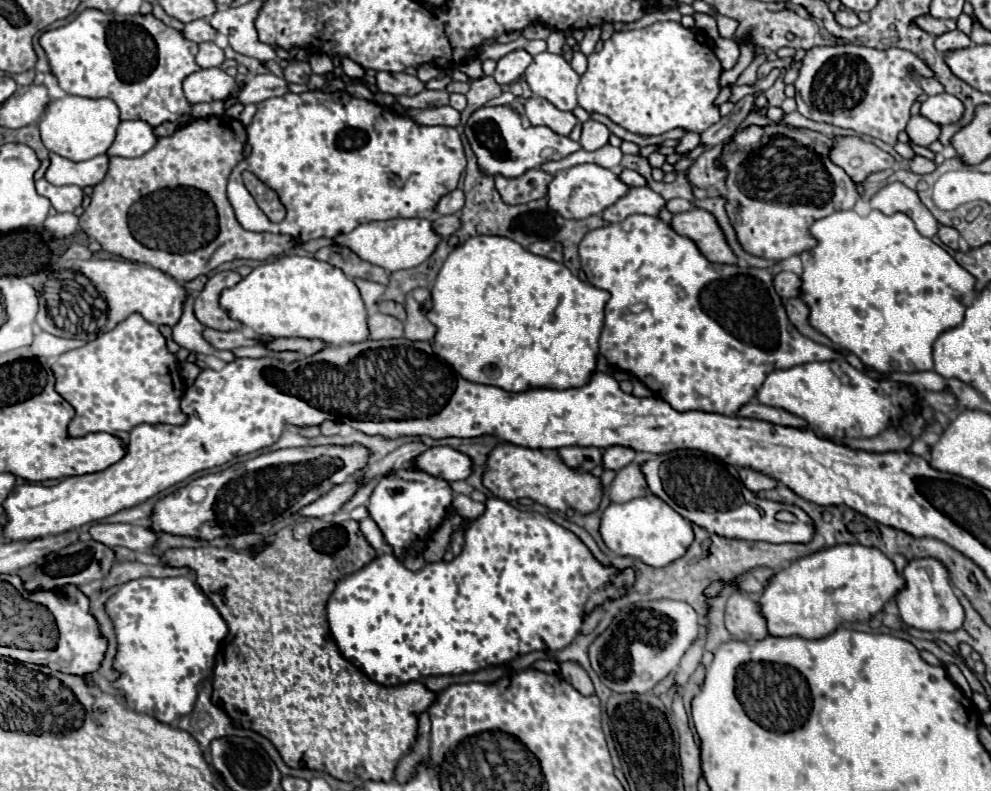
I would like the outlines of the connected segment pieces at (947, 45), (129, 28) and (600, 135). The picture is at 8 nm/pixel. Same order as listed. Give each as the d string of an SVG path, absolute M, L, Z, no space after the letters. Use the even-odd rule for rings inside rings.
M946 31L944 35L938 35L936 41L934 41L936 49L940 53L946 53L946 51L952 51L952 49L964 49L964 47L970 47L972 41L968 35L964 35L962 31Z
M84 9L76 19L70 23L48 29L40 35L40 45L48 57L50 71L56 75L58 85L70 93L80 97L108 97L112 99L120 109L120 119L140 119L148 125L156 127L164 121L176 123L180 117L188 115L192 111L192 105L186 101L182 91L182 81L198 71L196 65L196 53L198 43L186 39L182 31L176 31L168 25L164 25L160 19L156 19L152 13L148 15L114 15L106 11L96 9Z
M592 119L582 123L582 135L580 135L582 149L596 151L596 149L600 149L608 143L608 137L610 137L610 131L604 123L598 123L598 121L592 121Z

